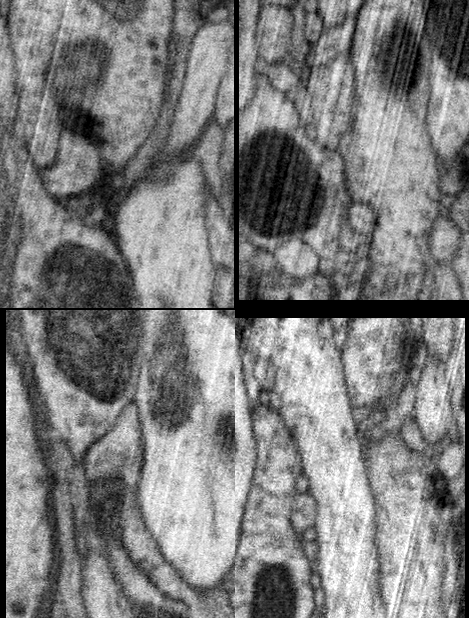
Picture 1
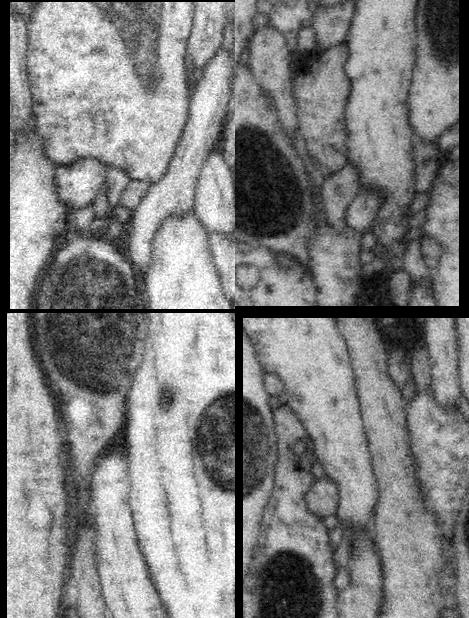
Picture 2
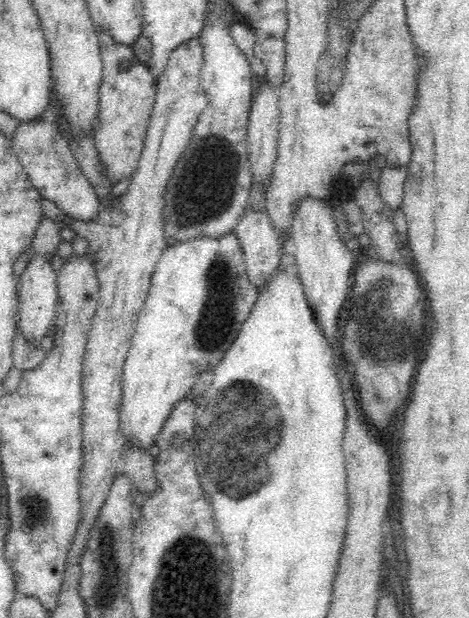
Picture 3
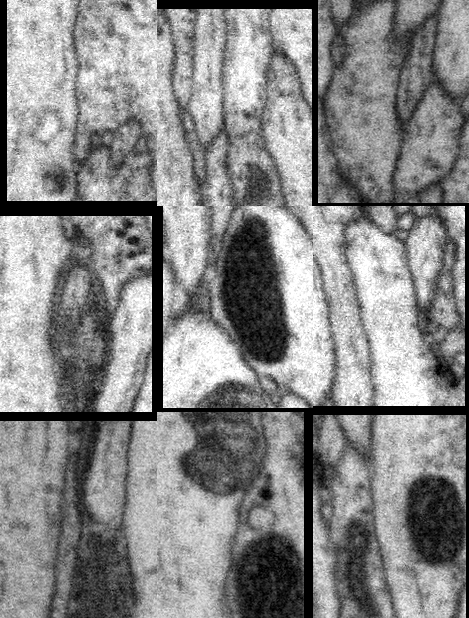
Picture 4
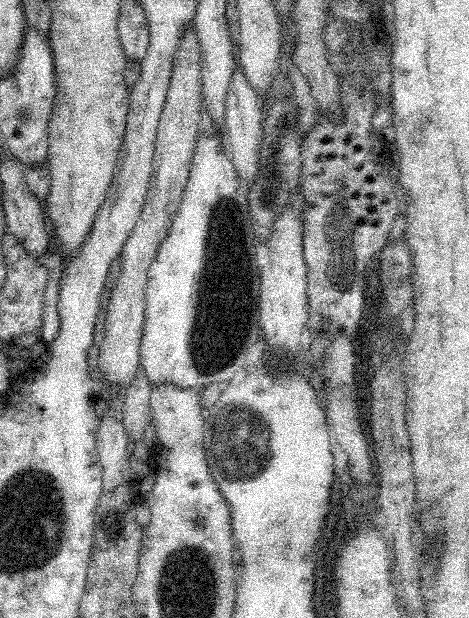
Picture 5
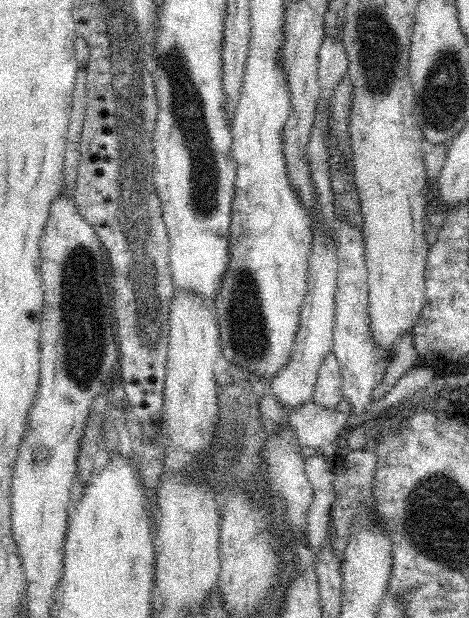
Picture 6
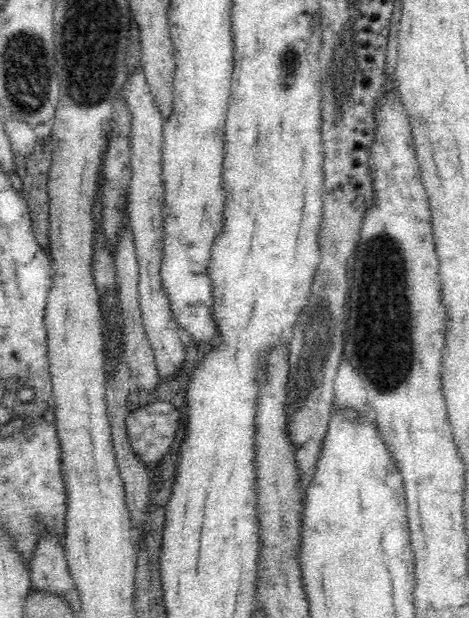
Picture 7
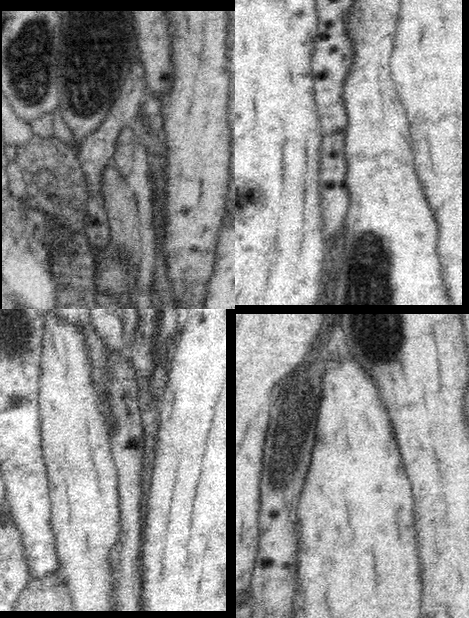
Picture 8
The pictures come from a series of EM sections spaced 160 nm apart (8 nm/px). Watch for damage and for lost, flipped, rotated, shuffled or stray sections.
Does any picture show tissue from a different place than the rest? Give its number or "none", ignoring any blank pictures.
none

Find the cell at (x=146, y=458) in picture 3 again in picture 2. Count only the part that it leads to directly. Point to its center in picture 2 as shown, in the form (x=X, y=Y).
(x=321, y=499)

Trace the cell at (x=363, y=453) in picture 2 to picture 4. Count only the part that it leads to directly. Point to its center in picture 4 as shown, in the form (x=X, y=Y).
(x=272, y=292)

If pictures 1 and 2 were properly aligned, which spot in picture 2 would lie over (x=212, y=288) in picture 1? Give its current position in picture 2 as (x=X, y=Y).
(x=222, y=291)

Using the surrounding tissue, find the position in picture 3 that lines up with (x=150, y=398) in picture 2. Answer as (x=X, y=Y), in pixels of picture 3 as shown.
(x=325, y=394)

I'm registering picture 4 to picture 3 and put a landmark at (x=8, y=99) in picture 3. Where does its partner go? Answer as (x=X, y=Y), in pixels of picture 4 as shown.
(x=465, y=95)

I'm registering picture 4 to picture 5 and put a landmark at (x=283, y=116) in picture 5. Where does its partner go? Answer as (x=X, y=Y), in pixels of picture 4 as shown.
(x=184, y=124)

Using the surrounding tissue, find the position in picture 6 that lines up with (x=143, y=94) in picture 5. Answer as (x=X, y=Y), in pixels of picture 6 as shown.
(x=325, y=94)

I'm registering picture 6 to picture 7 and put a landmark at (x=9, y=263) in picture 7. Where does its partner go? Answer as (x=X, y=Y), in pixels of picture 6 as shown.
(x=459, y=263)

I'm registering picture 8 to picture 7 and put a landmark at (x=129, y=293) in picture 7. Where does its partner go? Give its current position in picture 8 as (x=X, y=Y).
(x=130, y=303)

